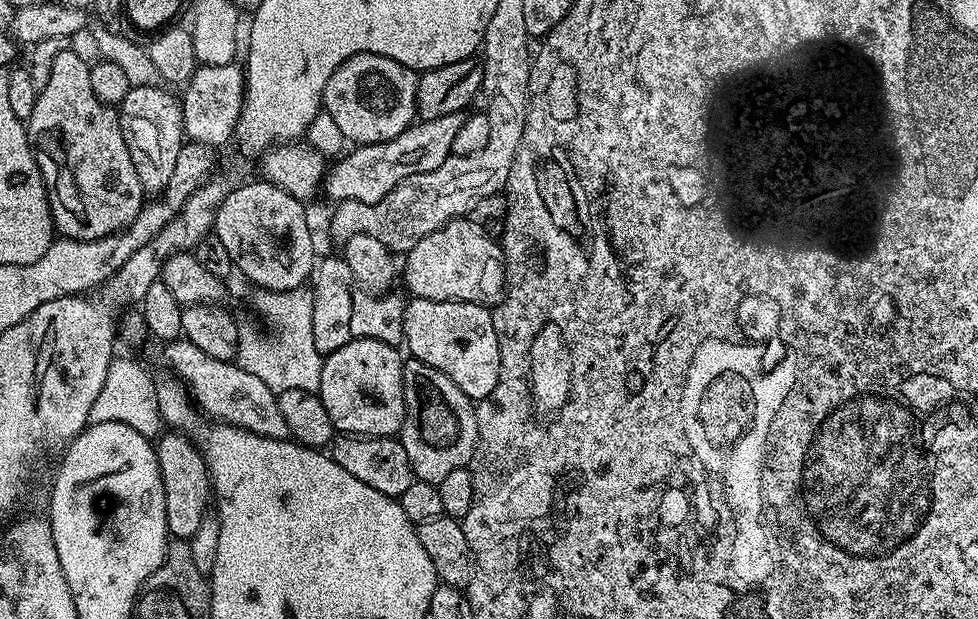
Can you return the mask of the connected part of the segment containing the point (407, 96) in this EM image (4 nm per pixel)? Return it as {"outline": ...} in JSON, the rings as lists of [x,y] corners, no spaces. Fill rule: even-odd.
{"outline":[[[363,52],[351,56],[326,82],[322,101],[323,111],[334,118],[345,141],[361,144],[381,144],[390,138],[398,138],[417,119],[415,68],[402,66],[394,58]],[[356,140],[356,141],[352,141]]]}

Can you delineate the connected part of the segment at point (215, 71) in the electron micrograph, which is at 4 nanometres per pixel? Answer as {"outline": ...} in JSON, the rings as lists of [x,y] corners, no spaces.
{"outline":[[[233,62],[224,66],[200,64],[182,88],[185,137],[211,148],[233,139],[244,105],[244,68]]]}

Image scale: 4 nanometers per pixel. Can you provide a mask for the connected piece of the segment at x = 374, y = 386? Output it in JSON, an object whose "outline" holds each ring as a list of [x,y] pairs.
{"outline":[[[374,338],[346,342],[324,357],[319,398],[337,433],[396,436],[404,424],[404,366],[397,349]]]}

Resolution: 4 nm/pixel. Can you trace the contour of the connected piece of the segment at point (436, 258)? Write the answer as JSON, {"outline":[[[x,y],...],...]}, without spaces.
{"outline":[[[461,218],[426,234],[422,242],[414,242],[402,260],[402,280],[404,276],[404,284],[412,291],[411,295],[418,300],[457,300],[495,305],[506,291],[504,250],[487,234],[471,218]]]}

